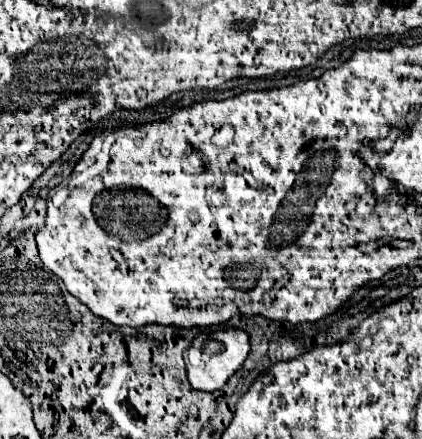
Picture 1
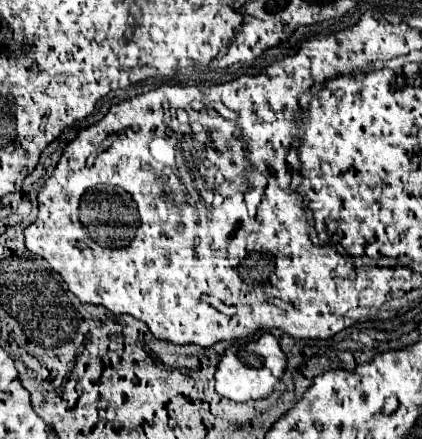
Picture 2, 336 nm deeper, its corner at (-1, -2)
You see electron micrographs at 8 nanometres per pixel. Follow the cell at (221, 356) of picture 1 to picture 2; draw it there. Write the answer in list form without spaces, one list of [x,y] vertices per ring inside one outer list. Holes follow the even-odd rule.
[[[264,332],[264,334],[260,334],[258,340],[230,346],[224,350],[224,354],[218,360],[216,376],[214,376],[216,392],[222,398],[228,398],[234,402],[264,398],[274,390],[278,378],[284,374],[284,368],[286,368],[286,356],[280,350],[278,340],[272,334]]]

